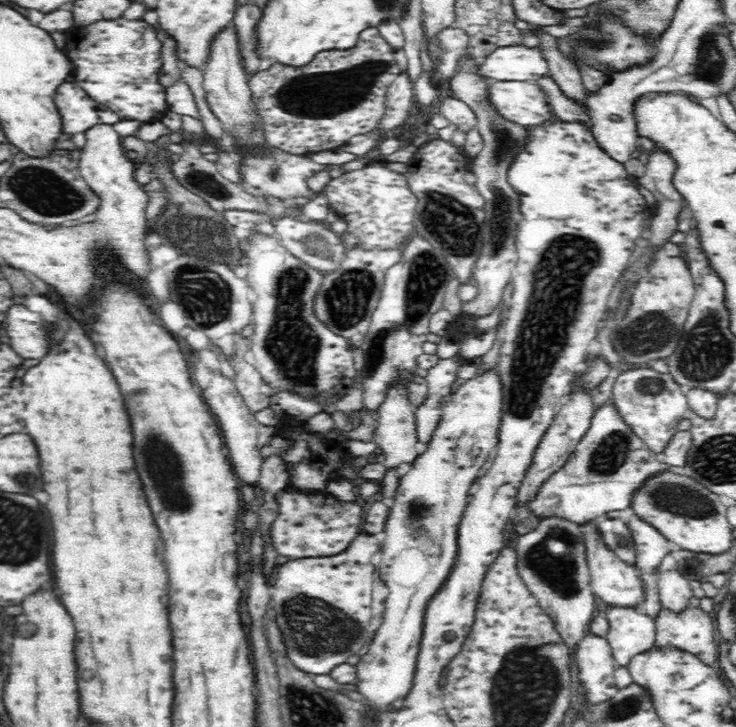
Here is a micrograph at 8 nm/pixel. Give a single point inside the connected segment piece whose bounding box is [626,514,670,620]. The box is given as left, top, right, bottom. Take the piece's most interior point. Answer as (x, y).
(651, 547)

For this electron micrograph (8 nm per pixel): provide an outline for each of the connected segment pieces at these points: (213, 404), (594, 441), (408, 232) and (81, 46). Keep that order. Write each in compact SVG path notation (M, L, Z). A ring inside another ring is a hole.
M216 373L212 374L208 388L203 390L203 397L209 404L211 412L216 416L222 434L224 434L228 456L235 474L252 486L253 483L259 480L260 476L260 464L262 464L260 448L277 436L276 426L263 425L257 421L254 415L248 411L242 395L238 393L238 389L236 389L232 380L228 379L224 374L223 376Z
M610 402L595 409L585 435L566 462L521 504L535 520L560 517L578 527L586 526L605 518L608 512L632 507L637 490L646 481L661 476L667 470L677 470L656 459L656 453L635 437Z
M370 162L358 170L343 172L320 191L327 208L336 212L348 228L339 234L345 252L362 249L363 252L402 250L405 242L414 236L414 210L416 197L408 186L404 173L393 170L388 163Z
M116 18L116 20L98 20L86 28L78 28L72 34L66 36L66 46L68 46L68 58L74 64L74 74L78 80L78 86L88 92L90 98L96 102L108 106L108 109L118 114L122 119L138 121L139 124L149 124L160 121L170 110L166 89L160 84L160 50L162 44L156 38L156 30L144 22L144 20L126 20L126 18Z

